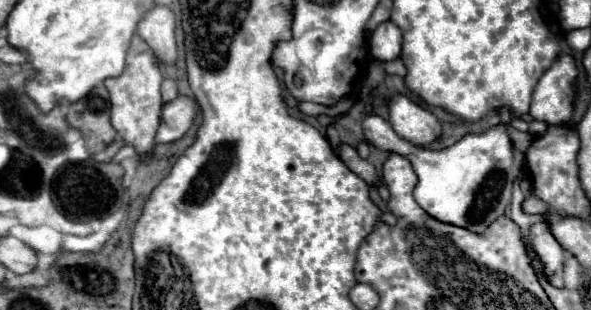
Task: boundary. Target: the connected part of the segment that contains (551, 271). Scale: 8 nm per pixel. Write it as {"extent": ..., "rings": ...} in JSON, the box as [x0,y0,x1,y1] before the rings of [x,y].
{"extent":[528,221,564,287],"rings":[[[542,221],[542,223],[532,225],[528,239],[530,239],[530,247],[534,249],[534,253],[540,257],[540,261],[544,265],[544,277],[548,279],[548,283],[554,287],[564,287],[564,279],[562,279],[564,249],[552,237],[548,223]]]}

